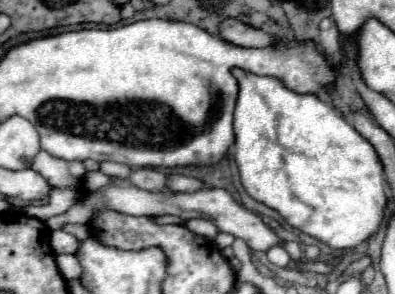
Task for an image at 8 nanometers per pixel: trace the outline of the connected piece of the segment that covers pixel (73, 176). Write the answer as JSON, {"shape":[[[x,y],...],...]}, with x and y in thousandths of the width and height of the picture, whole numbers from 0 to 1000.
{"shape":[[[101,514],[81,554],[81,575],[101,588],[132,636],[147,643],[192,643],[213,650],[213,609],[218,575],[197,548],[162,548],[122,527],[116,514]]]}

